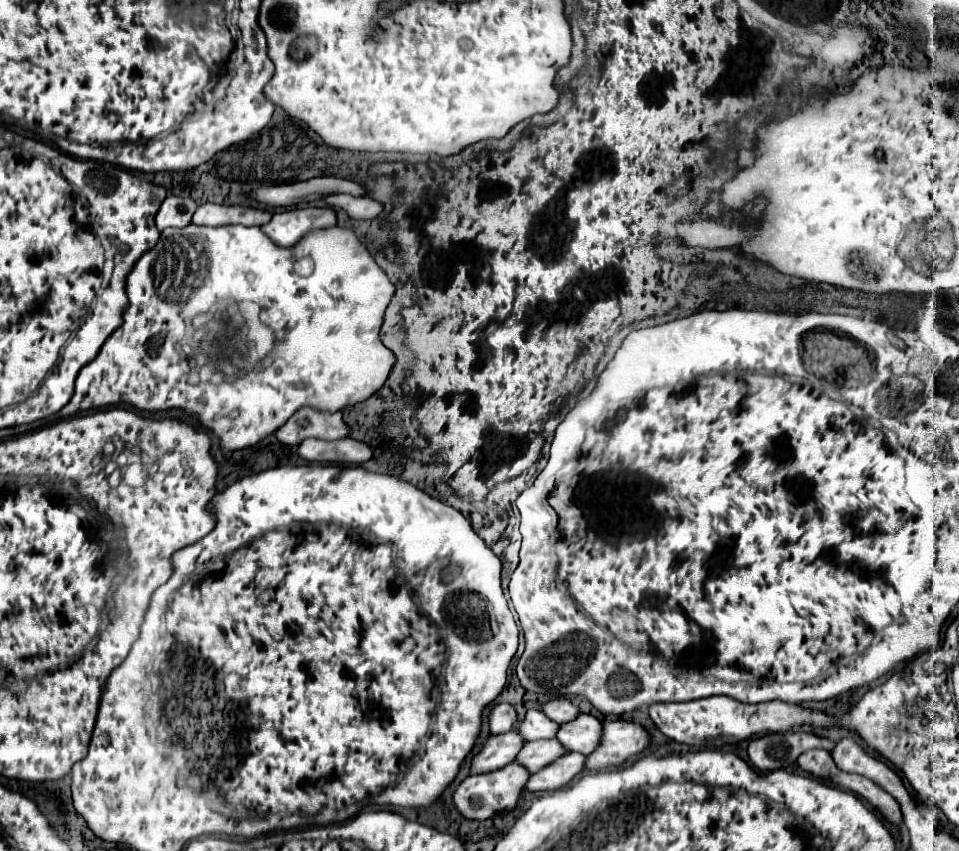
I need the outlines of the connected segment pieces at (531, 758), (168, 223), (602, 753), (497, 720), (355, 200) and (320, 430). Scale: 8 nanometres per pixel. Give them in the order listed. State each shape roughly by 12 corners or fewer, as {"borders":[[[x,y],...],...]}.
{"borders":[[[559,739],[525,743],[517,761],[541,771],[567,751]],[[167,195],[155,217],[157,229],[191,223],[197,203]],[[605,721],[589,771],[623,765],[651,745],[633,721]],[[499,703],[489,715],[493,735],[507,733],[517,721],[509,703]],[[329,195],[331,207],[353,219],[375,219],[383,205],[371,197]],[[299,409],[279,431],[283,445],[343,439],[341,413]]]}

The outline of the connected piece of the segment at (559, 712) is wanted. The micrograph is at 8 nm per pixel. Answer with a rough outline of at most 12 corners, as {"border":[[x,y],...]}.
{"border":[[559,697],[543,705],[543,713],[563,725],[581,711],[571,699]]}

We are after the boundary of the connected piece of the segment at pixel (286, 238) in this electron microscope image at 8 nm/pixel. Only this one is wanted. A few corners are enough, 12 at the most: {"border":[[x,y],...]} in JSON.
{"border":[[305,207],[275,213],[261,229],[293,247],[307,231],[337,223],[335,209]]}

